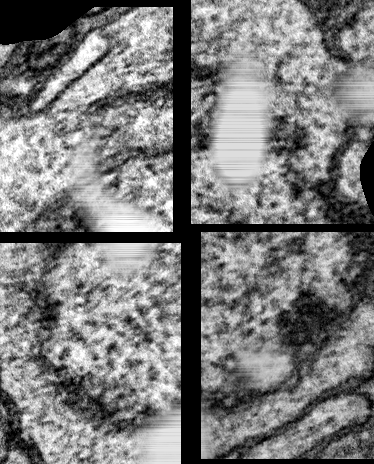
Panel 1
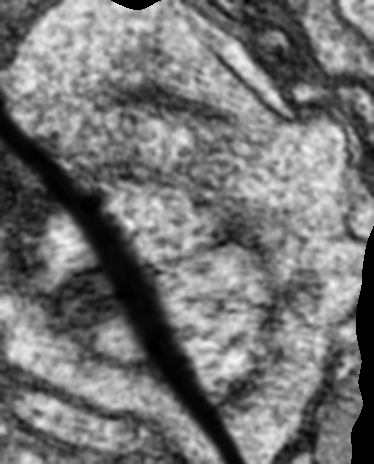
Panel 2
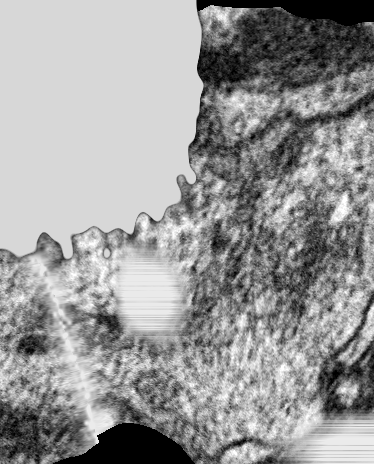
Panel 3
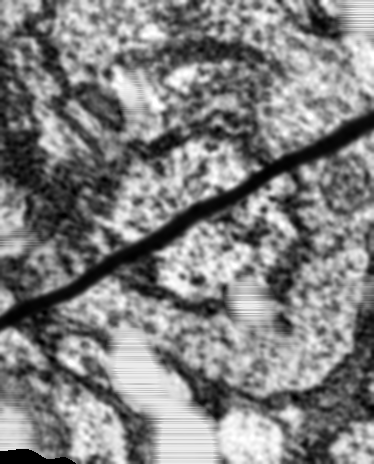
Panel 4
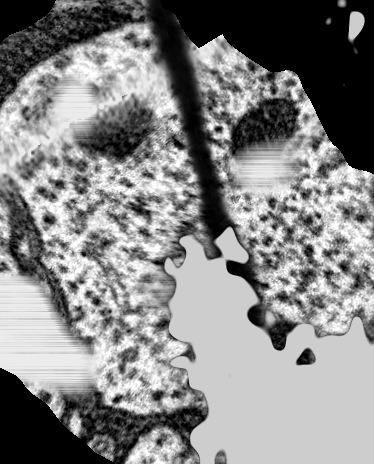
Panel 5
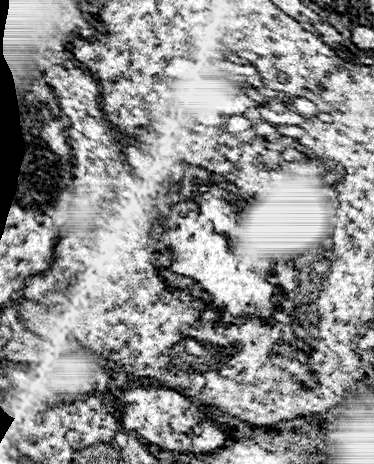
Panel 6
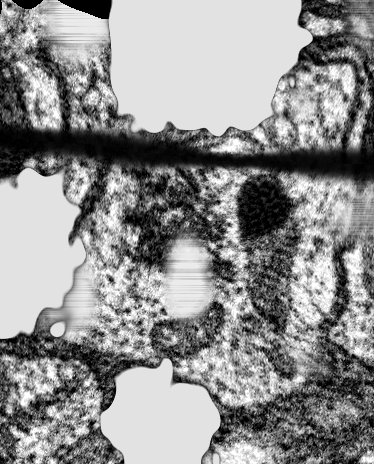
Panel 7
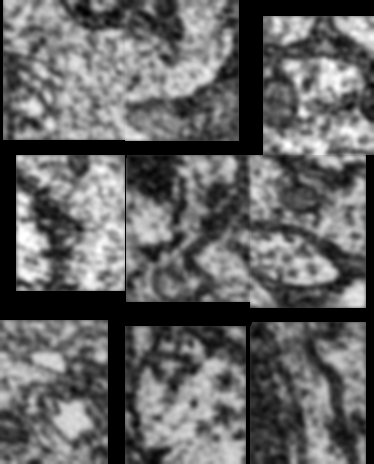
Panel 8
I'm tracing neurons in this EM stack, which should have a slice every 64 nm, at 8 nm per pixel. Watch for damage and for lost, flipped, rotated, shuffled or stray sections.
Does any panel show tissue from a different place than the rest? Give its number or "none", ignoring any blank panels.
5

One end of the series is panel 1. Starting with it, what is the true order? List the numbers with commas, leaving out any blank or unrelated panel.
1, 2, 4, 3, 8, 6, 7

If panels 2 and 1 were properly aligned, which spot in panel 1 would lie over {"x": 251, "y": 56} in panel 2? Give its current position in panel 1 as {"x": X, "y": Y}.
{"x": 77, "y": 47}

